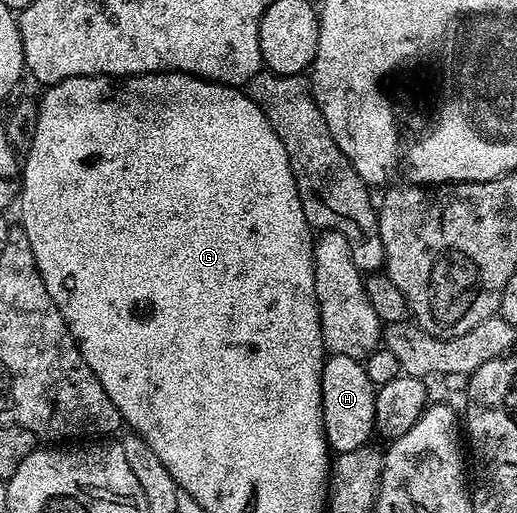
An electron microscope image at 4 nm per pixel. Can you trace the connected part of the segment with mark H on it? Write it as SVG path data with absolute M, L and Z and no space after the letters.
M329 355L324 361L322 376L322 414L324 436L329 449L339 454L358 450L369 443L376 432L375 400L377 385L370 382L363 363L349 356Z

